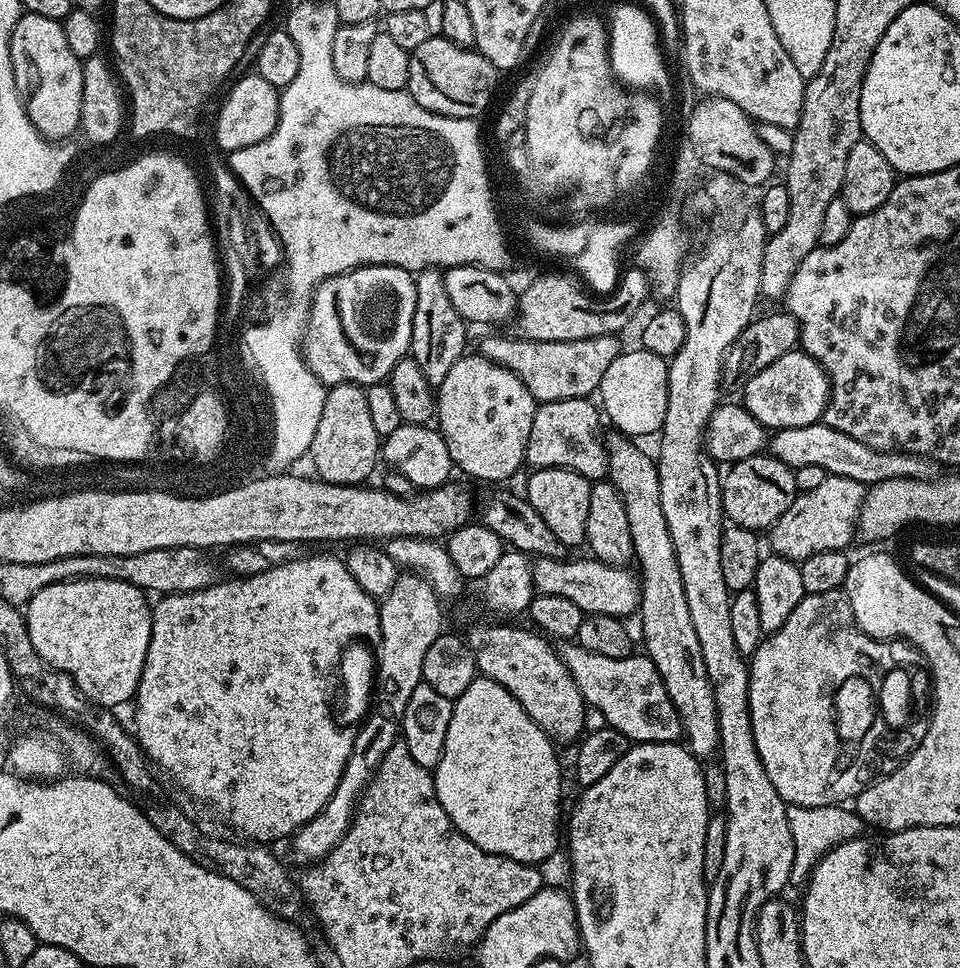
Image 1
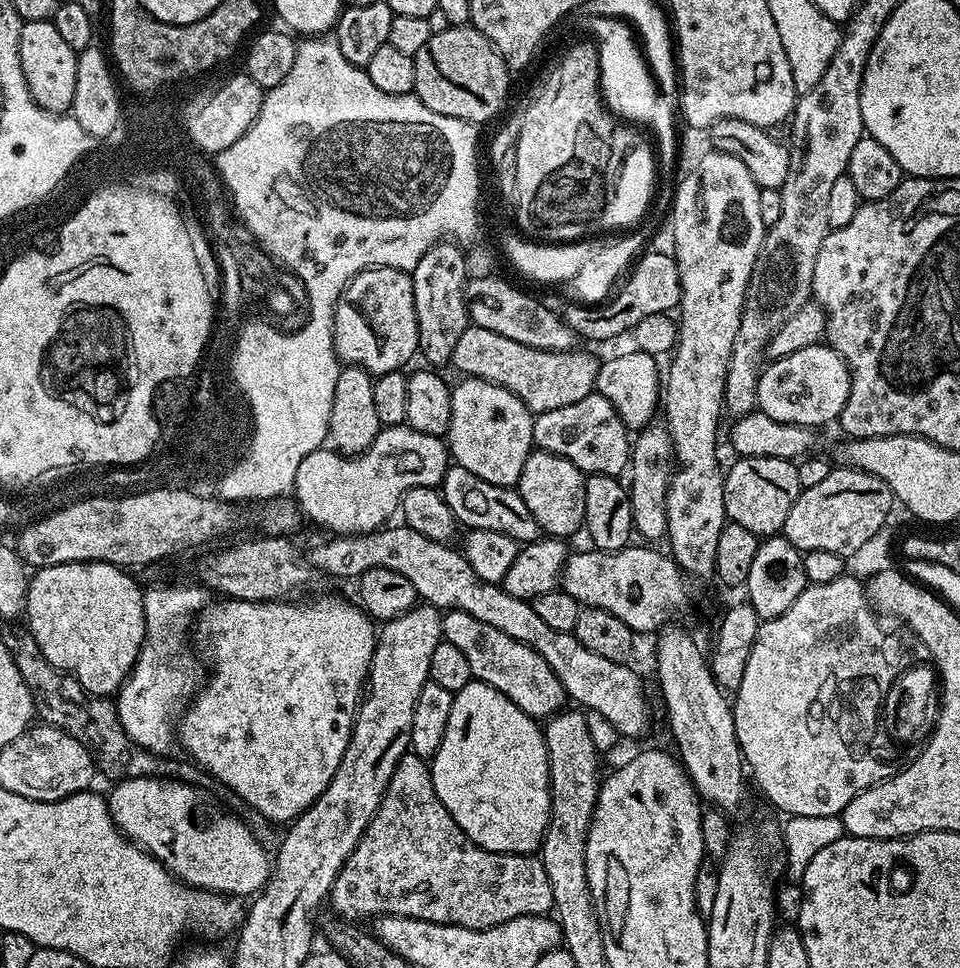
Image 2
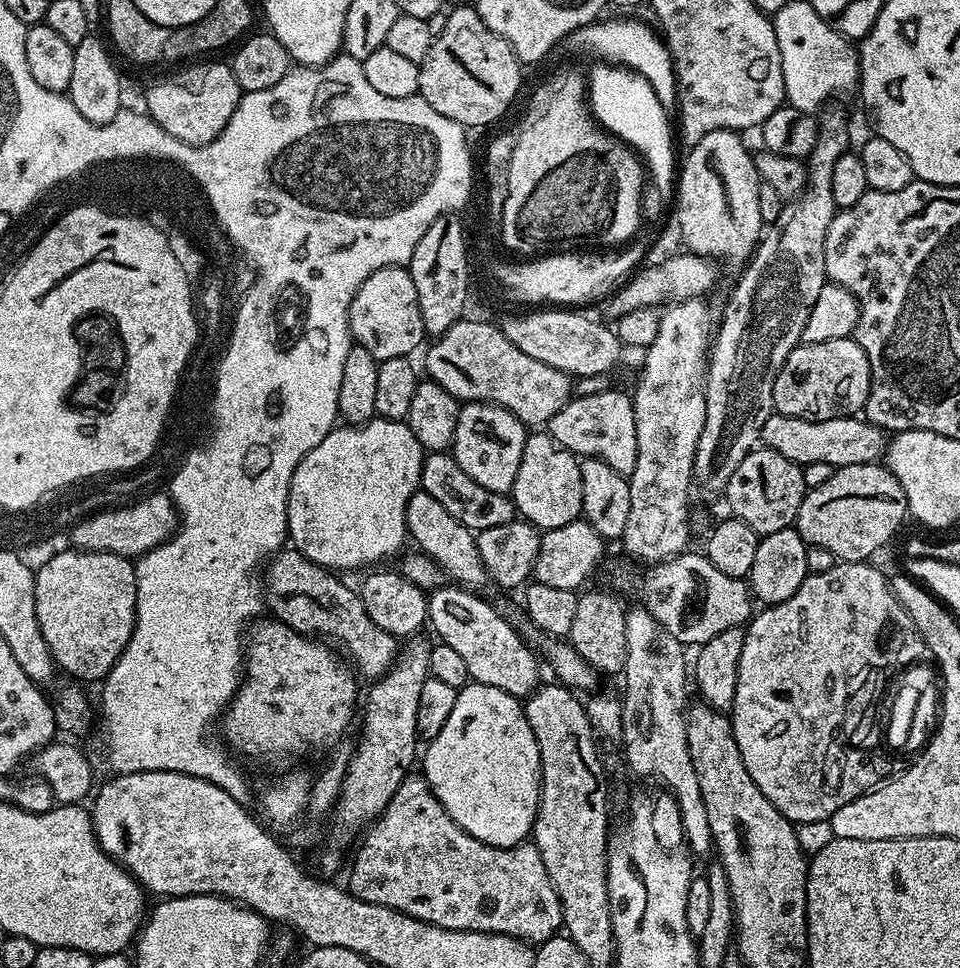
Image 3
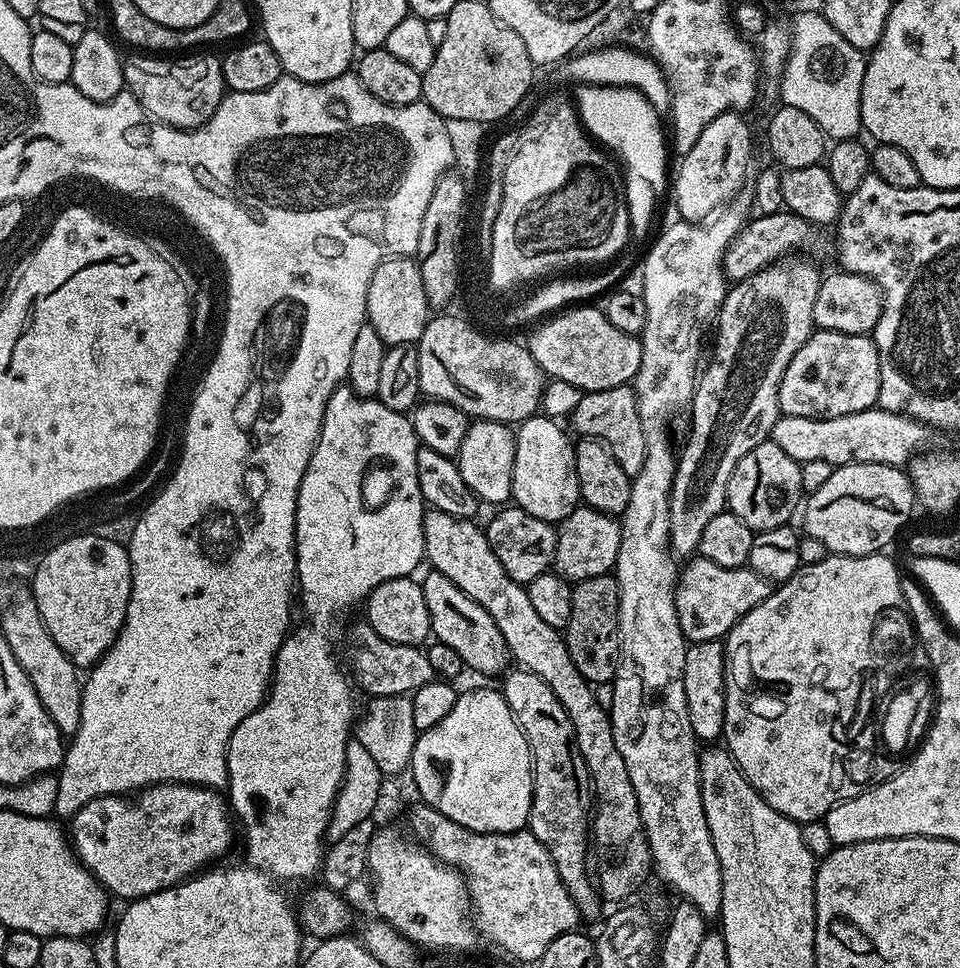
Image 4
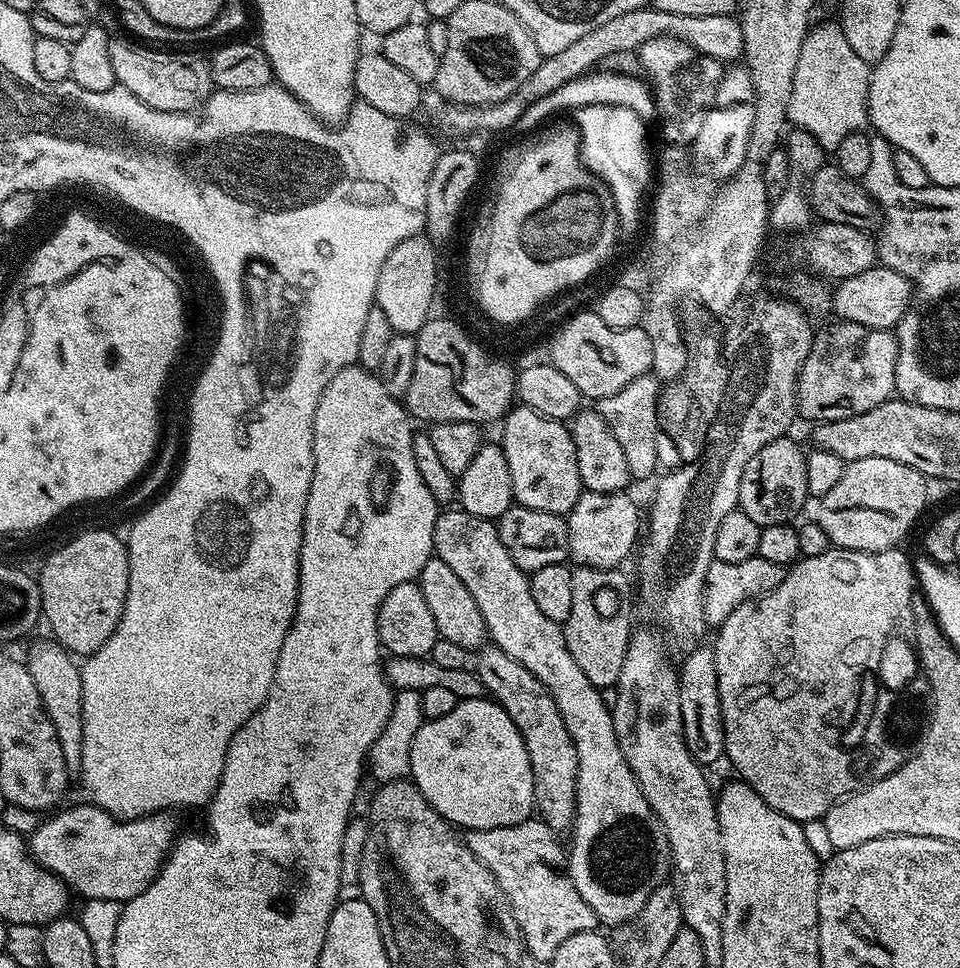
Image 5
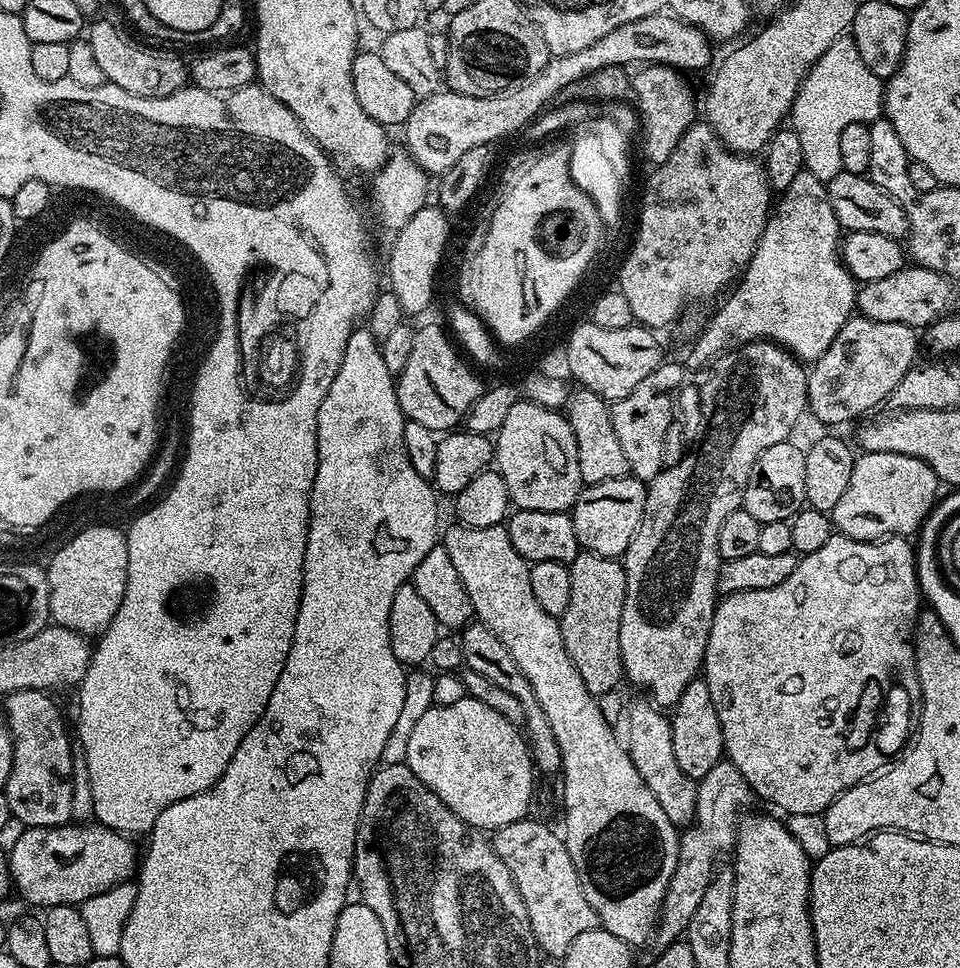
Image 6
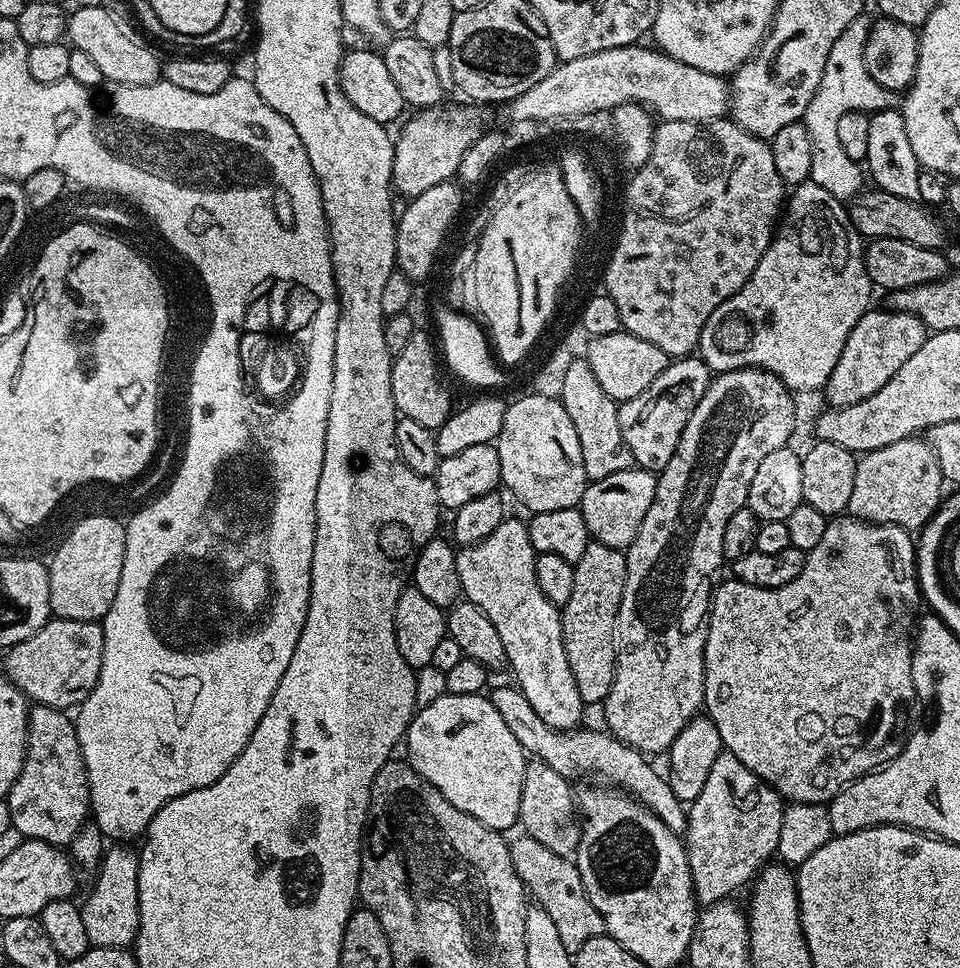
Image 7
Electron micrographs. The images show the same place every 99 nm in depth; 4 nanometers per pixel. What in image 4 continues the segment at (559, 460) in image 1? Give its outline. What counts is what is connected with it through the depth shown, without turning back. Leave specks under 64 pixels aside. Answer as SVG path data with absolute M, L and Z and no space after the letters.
M623 384L610 390L583 393L578 406L571 412L571 431L577 437L600 440L618 458L622 470L634 477L642 470L642 462L646 462L646 434L642 430L642 418L638 414L635 387Z

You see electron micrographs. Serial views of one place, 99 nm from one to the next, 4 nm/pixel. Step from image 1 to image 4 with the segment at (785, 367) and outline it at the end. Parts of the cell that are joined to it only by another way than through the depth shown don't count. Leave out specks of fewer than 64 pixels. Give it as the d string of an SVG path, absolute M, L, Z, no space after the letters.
M816 330L790 358L778 386L778 402L783 415L825 420L877 407L879 393L880 359L871 335Z

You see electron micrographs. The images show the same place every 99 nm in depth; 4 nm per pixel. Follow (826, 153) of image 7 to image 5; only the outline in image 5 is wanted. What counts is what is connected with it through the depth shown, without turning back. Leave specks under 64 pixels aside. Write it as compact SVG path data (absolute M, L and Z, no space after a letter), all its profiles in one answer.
M817 23L802 42L798 66L794 69L794 90L790 90L789 121L810 134L826 150L835 150L842 138L863 132L868 123L868 77L870 66L846 42L839 23Z

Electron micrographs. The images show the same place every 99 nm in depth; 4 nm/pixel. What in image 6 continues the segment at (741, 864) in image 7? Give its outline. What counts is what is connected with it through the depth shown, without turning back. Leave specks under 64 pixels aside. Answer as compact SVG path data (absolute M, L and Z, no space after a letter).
M727 758L718 761L714 770L710 770L710 774L698 781L696 818L679 833L680 857L674 866L670 886L660 907L660 919L656 921L654 944L657 944L657 949L670 947L681 939L682 934L687 933L690 918L694 918L694 910L698 908L698 902L702 902L706 886L710 886L714 879L714 873L717 871L716 859L723 852L733 851L736 843L736 825L742 819L742 813L745 811L743 808L751 800L754 800L752 787L746 782L746 778L742 778L738 766L734 766Z

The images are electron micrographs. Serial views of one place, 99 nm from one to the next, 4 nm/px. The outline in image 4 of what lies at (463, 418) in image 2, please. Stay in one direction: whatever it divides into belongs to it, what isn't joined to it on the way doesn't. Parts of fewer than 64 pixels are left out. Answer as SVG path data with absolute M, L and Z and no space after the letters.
M473 419L466 430L466 438L454 459L462 474L462 482L485 505L504 506L512 500L512 475L514 474L514 450L516 433L511 427L493 420Z

